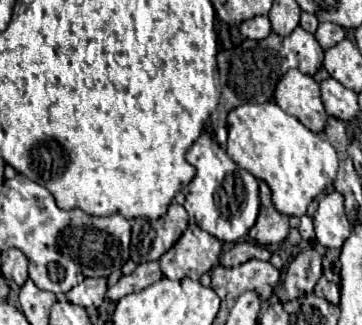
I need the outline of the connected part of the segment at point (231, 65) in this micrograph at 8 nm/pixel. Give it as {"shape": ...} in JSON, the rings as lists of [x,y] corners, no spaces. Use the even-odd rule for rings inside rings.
{"shape":[[[301,26],[293,30],[293,34],[281,38],[275,32],[271,32],[263,40],[243,40],[239,46],[231,50],[221,50],[217,54],[217,64],[219,64],[219,74],[221,74],[221,100],[217,110],[211,114],[209,120],[209,132],[213,140],[225,148],[227,142],[227,114],[241,106],[241,104],[263,104],[273,98],[277,80],[285,76],[289,68],[297,68],[303,74],[313,76],[321,64],[323,64],[323,48],[315,40],[313,34],[305,32]]]}

